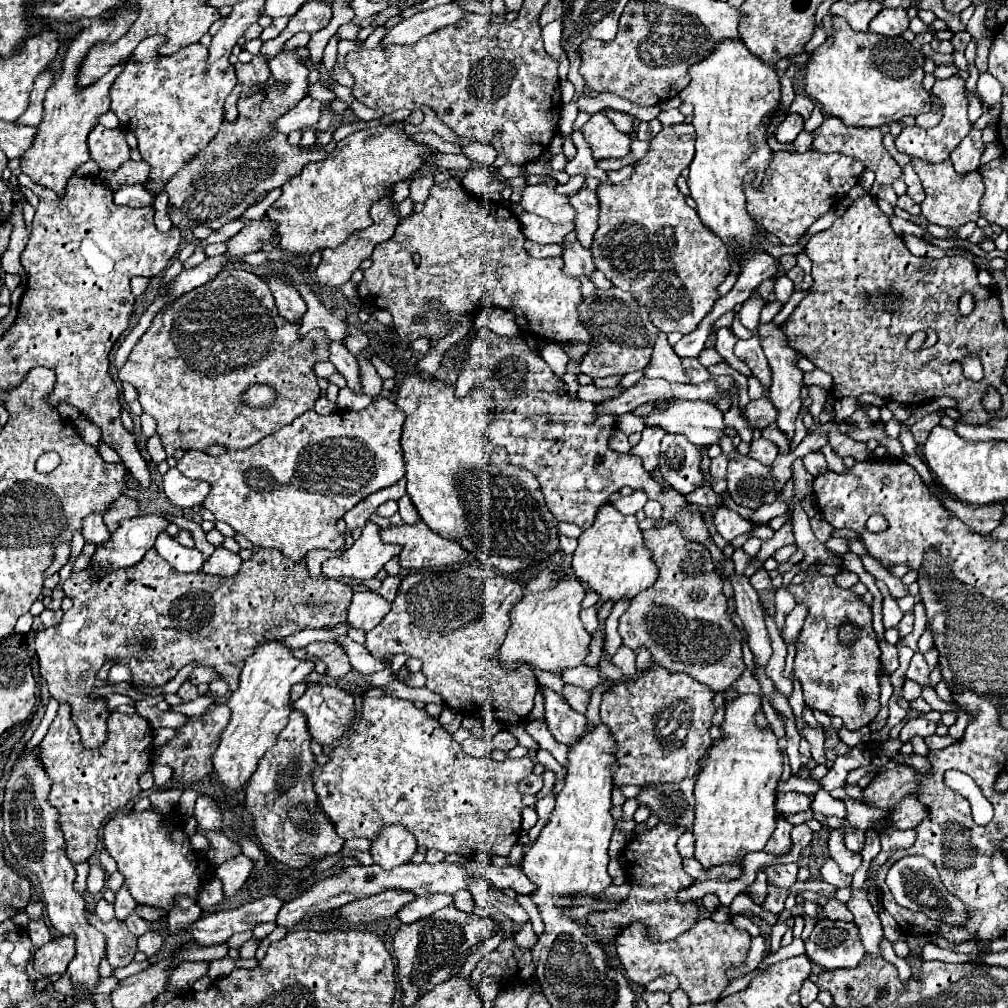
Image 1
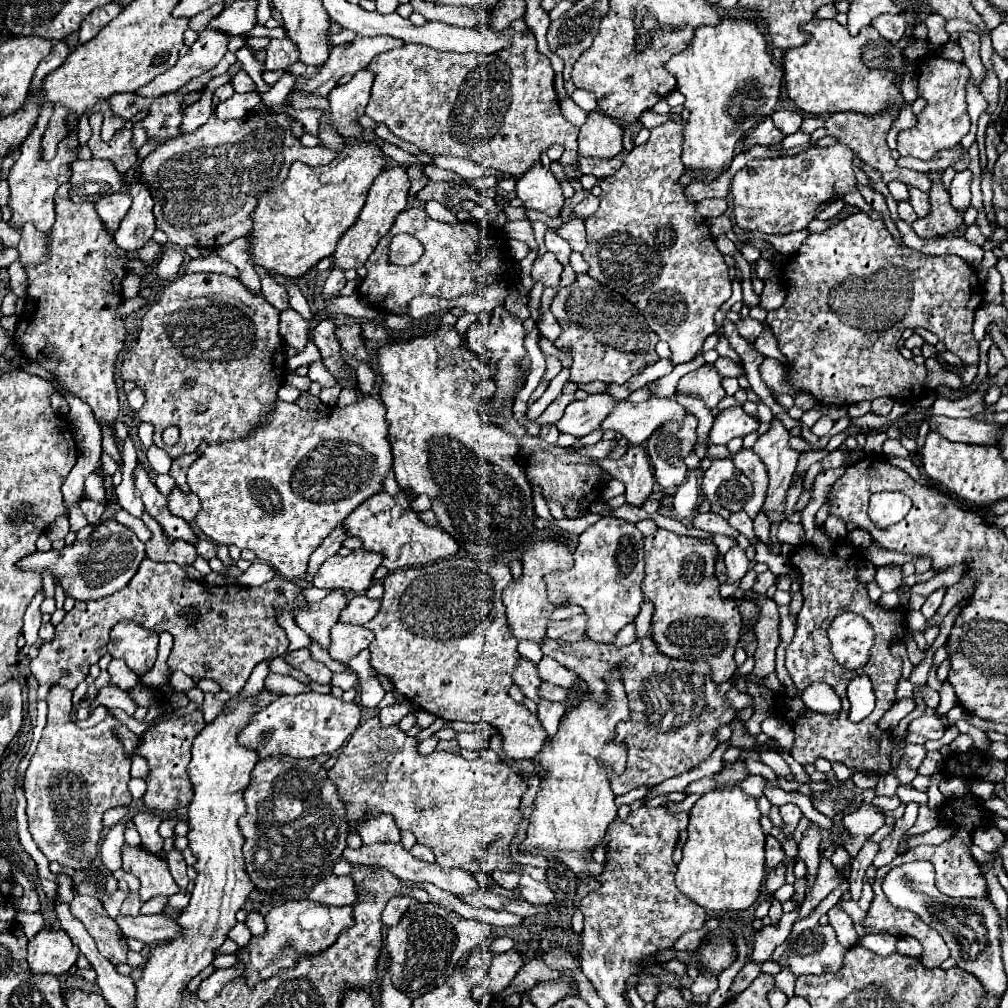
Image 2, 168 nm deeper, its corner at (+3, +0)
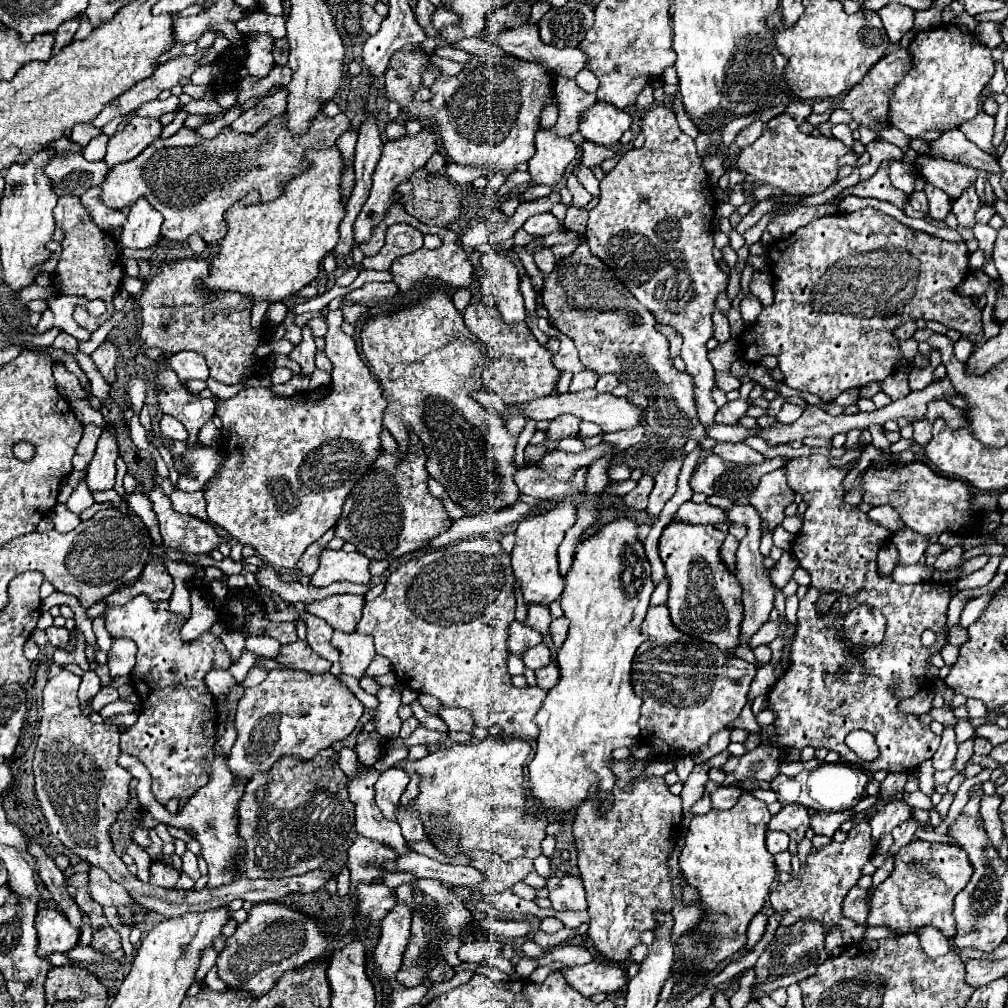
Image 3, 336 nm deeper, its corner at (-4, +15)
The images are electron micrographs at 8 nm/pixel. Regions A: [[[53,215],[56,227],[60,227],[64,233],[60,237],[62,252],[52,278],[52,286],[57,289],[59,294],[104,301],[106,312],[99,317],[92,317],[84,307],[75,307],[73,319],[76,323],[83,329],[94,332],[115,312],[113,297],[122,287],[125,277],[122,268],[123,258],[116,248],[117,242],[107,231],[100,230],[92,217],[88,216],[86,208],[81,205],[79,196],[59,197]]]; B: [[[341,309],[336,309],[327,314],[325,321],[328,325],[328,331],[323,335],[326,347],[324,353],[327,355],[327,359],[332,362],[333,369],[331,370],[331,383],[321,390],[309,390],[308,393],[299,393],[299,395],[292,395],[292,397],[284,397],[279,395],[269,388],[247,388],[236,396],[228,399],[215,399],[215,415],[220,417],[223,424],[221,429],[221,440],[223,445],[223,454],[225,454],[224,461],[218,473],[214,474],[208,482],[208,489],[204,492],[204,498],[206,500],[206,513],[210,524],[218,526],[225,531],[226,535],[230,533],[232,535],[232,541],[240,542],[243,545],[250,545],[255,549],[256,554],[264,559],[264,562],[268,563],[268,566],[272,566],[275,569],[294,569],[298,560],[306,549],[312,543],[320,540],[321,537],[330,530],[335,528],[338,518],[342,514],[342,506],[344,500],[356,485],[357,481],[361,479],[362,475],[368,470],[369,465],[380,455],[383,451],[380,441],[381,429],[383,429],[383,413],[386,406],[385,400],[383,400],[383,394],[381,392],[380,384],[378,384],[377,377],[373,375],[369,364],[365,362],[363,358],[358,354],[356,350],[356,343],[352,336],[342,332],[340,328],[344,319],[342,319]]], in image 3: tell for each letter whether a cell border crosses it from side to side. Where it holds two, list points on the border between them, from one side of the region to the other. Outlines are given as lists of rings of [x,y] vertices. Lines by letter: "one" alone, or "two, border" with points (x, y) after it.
A: one
B: one

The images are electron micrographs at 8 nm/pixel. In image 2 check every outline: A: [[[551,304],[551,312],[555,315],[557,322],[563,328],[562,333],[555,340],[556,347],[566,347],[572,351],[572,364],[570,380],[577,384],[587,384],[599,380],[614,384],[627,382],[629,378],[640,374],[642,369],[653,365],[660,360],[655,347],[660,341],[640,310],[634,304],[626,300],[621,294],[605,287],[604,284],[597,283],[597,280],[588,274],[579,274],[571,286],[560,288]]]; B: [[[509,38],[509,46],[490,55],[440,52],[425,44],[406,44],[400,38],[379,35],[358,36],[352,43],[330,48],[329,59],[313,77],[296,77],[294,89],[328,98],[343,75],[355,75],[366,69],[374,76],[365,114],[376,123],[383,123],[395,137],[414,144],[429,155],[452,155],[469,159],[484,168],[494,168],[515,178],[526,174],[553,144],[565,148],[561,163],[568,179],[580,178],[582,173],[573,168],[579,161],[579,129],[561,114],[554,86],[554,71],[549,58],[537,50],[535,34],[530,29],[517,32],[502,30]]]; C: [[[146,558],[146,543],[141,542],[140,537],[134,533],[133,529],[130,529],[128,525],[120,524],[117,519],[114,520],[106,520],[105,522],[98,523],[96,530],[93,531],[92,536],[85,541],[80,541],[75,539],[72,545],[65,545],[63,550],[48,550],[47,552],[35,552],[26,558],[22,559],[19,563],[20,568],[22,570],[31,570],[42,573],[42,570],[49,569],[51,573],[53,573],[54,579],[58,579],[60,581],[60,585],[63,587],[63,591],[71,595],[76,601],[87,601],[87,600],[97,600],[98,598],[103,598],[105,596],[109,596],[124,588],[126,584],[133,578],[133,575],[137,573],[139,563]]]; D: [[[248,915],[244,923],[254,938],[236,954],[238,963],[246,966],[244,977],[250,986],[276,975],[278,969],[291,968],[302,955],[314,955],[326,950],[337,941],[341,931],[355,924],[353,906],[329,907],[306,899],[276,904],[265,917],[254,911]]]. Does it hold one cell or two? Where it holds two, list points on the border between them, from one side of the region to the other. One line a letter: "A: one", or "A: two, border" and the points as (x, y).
A: one
B: two, border (405, 44), (375, 55), (365, 66), (366, 68)
C: one
D: two, border (264, 917), (266, 929), (260, 937), (254, 938)

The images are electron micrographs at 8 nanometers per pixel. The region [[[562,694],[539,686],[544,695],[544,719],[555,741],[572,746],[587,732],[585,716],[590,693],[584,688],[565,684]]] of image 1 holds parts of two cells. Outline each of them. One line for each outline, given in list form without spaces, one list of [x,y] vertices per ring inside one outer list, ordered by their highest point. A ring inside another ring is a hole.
[[[565,684],[562,688],[562,699],[565,700],[565,703],[575,710],[575,712],[579,712],[579,714],[585,714],[587,710],[587,704],[590,698],[590,693],[584,688],[580,688],[578,686],[571,686]]]
[[[539,686],[544,695],[544,719],[555,741],[572,746],[587,732],[588,723],[585,714],[572,710],[560,694],[548,687]]]

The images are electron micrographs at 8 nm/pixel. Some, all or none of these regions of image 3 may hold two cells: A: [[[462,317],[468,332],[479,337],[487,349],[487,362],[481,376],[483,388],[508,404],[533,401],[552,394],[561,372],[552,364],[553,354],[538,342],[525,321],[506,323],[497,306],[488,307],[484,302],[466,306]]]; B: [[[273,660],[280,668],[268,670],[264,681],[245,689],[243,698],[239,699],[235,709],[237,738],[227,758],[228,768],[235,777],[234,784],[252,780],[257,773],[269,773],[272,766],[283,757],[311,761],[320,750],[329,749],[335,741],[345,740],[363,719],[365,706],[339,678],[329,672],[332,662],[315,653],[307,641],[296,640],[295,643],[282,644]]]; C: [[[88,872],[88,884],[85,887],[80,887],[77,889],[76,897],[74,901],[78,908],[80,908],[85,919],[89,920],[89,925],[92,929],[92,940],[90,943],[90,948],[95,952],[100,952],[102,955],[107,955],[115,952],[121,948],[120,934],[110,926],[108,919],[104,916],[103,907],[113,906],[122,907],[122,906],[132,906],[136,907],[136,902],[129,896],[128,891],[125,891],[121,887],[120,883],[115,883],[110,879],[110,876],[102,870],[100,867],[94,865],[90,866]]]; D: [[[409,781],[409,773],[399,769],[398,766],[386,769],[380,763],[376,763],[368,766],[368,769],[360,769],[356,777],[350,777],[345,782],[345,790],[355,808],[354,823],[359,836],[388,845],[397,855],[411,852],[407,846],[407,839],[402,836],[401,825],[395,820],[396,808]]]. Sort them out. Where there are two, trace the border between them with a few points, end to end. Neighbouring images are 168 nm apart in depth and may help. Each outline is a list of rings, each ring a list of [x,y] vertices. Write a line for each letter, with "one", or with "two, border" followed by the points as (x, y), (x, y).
A: one
B: two, border (280, 667), (291, 671), (302, 671), (312, 674), (328, 672)
C: two, border (87, 886), (88, 895), (102, 907)
D: two, border (385, 768), (375, 781), (374, 801), (388, 819), (394, 820)

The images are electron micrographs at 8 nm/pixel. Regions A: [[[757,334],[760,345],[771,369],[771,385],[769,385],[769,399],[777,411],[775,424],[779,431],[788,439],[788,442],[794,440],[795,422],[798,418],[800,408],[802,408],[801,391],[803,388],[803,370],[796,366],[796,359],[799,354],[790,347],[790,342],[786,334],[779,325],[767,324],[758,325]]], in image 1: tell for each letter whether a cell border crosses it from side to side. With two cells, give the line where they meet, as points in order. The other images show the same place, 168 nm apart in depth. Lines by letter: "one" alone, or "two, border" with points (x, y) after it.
A: one

